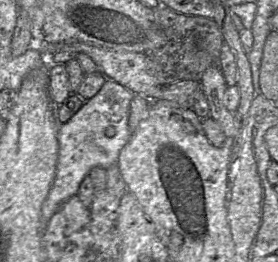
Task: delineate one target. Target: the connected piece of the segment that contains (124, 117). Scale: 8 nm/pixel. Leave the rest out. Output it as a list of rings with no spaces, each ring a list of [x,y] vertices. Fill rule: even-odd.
[[[106,79],[100,90],[92,98],[85,100],[76,114],[74,114],[65,124],[59,125],[57,131],[59,149],[56,174],[51,189],[41,207],[43,231],[46,228],[48,221],[58,211],[60,206],[71,197],[77,195],[80,184],[84,178],[89,176],[92,168],[102,167],[107,170],[110,166],[118,163],[119,153],[131,137],[128,123],[130,104],[134,95],[133,92],[118,82]],[[110,126],[115,128],[115,135],[108,138],[105,135],[105,131]]]

